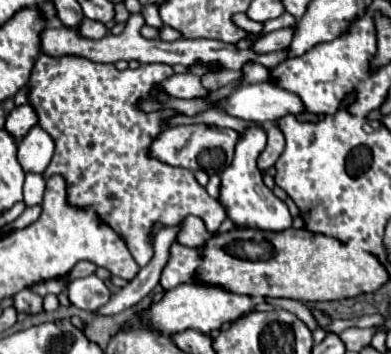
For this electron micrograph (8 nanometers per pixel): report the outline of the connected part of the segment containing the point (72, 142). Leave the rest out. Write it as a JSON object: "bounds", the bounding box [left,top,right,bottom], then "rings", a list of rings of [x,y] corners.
{"bounds":[28,52,226,266],"rings":[[[42,52],[28,82],[38,124],[56,144],[54,158],[42,176],[62,174],[68,182],[68,202],[98,210],[102,222],[110,224],[126,240],[140,266],[146,266],[154,254],[152,240],[148,240],[154,222],[170,226],[186,216],[198,216],[210,232],[216,232],[226,220],[224,206],[198,184],[194,172],[170,168],[146,156],[154,136],[164,128],[162,120],[174,110],[144,114],[138,110],[138,102],[148,98],[152,84],[172,74],[172,66],[166,64],[140,64],[136,70],[118,70],[114,64],[92,62],[84,56],[54,58]]]}

